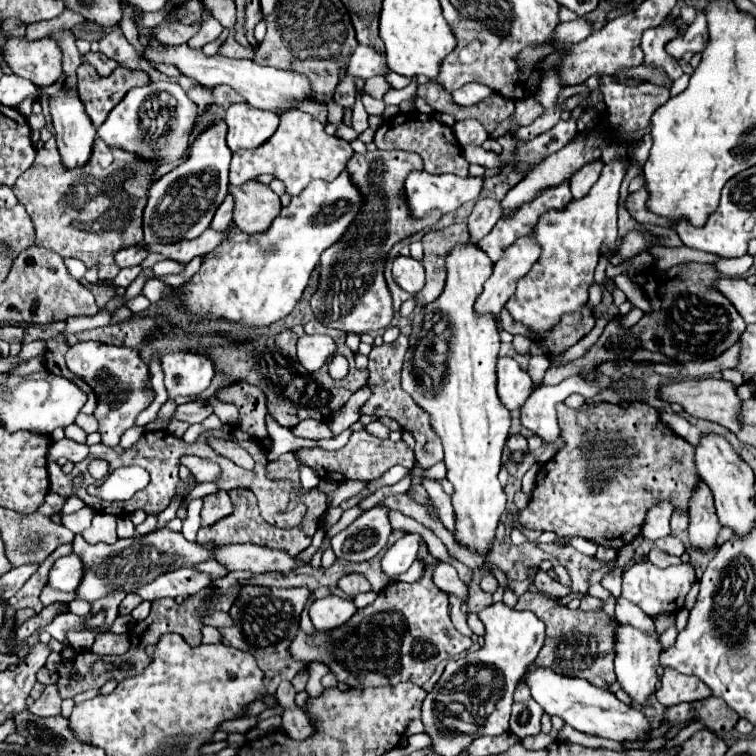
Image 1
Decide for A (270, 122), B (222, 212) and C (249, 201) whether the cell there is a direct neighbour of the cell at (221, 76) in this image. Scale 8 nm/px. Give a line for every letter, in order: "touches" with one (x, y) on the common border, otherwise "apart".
A: touches (260, 108)
B: apart
C: apart

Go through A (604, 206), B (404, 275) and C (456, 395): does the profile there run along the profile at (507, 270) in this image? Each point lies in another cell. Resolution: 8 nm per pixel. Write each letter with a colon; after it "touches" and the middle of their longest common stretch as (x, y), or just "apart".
A: touches (530, 268)
B: apart
C: touches (481, 293)

